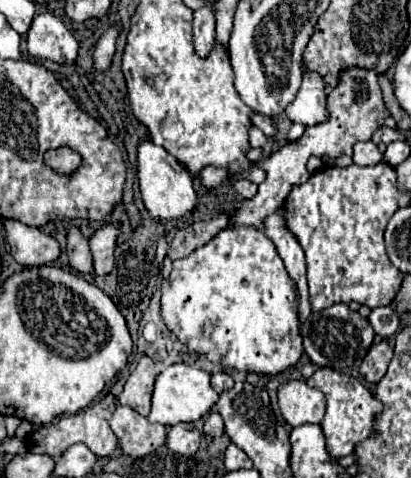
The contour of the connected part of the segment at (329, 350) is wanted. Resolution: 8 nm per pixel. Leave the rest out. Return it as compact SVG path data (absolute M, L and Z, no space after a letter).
M338 303L326 307L324 311L312 313L302 325L302 339L304 339L304 351L314 365L332 367L336 371L350 371L352 367L360 365L362 359L366 357L366 351L374 341L374 331L368 319L364 319L358 311L352 311L348 309L348 305Z

